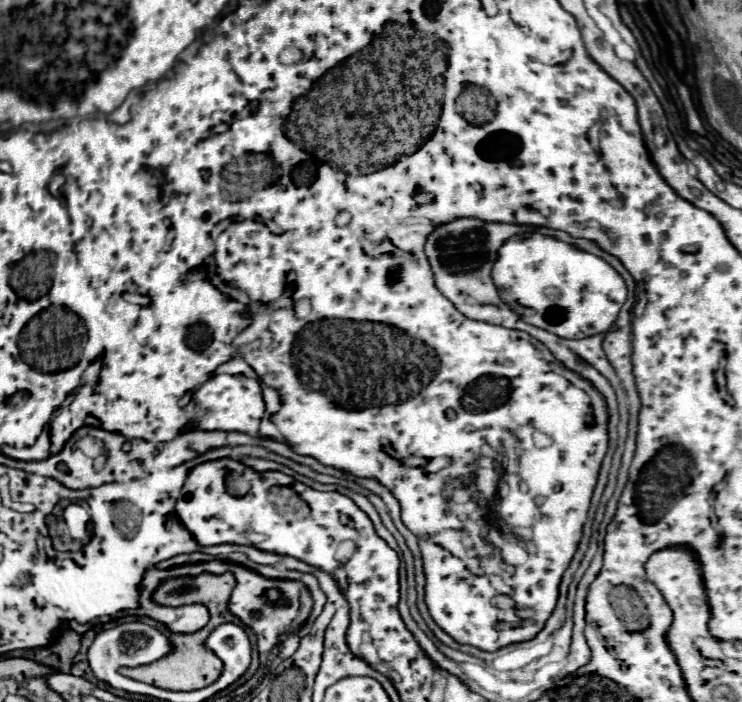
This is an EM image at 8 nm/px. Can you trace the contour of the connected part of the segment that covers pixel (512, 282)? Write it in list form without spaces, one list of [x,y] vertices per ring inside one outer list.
[[[538,232],[508,238],[500,246],[492,280],[500,298],[524,322],[560,338],[588,338],[610,330],[626,302],[626,284],[610,264]]]

